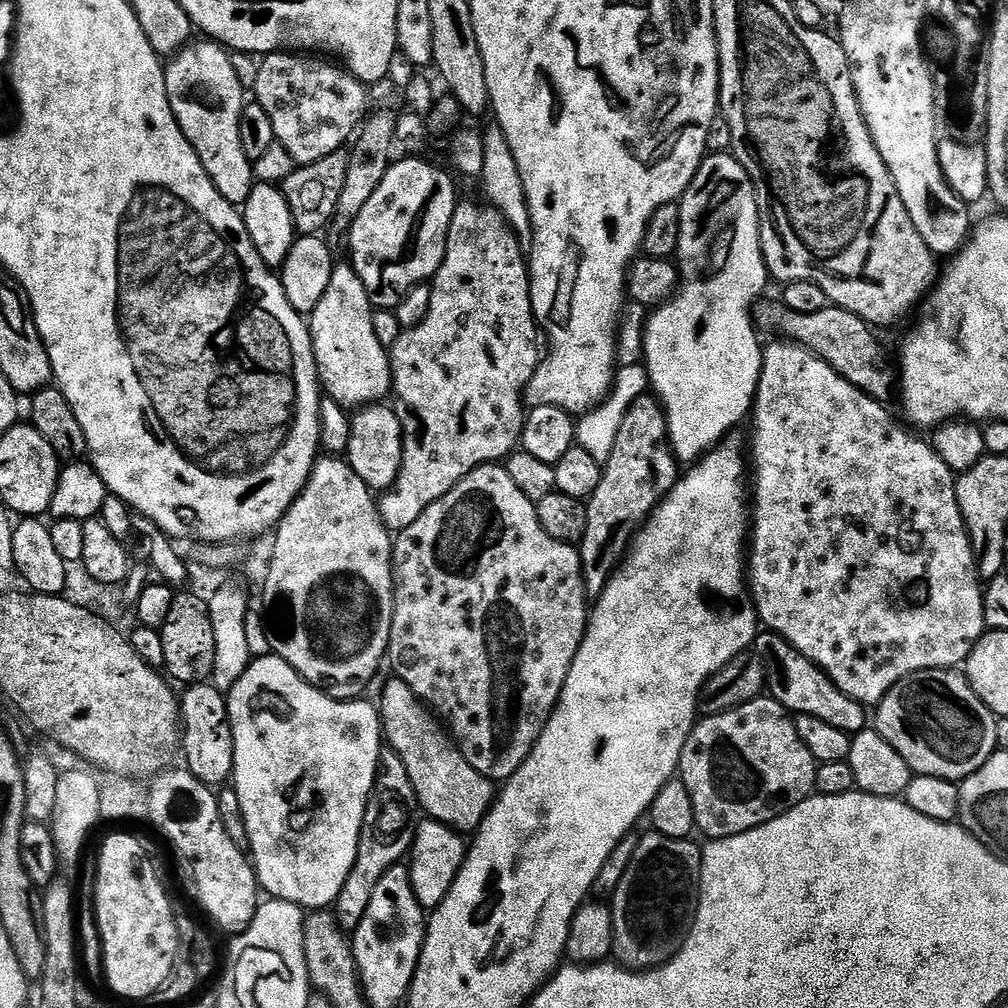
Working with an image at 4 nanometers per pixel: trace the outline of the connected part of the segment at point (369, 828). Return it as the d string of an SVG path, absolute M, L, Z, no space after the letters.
M381 751L380 767L376 769L376 784L368 796L362 822L356 861L346 878L346 886L342 886L334 905L334 915L341 929L355 930L360 925L366 914L366 906L370 906L370 898L374 898L374 886L378 886L382 874L386 874L386 870L401 863L409 855L417 823L418 805L410 776L406 774L406 768L402 766L402 760L396 752Z

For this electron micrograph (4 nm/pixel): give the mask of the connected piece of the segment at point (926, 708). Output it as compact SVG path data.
M955 668L915 672L899 680L875 705L874 712L874 730L898 750L918 776L963 782L997 751L997 717L974 694L963 671Z

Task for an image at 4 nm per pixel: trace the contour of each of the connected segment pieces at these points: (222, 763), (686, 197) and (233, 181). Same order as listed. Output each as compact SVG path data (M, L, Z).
M211 683L193 684L185 687L183 692L178 703L182 717L182 752L184 748L187 771L203 784L227 785L232 779L234 742L232 728L228 725L228 702L225 693L214 688Z
M705 155L704 161L696 171L696 177L680 197L680 241L676 247L674 257L678 265L678 291L666 304L661 304L647 317L644 326L644 349L642 363L648 369L648 383L651 391L658 397L658 403L664 410L664 417L668 420L668 442L677 461L688 466L708 455L717 444L725 439L724 436L731 428L736 428L740 423L749 419L750 413L756 402L756 387L760 384L760 371L764 365L761 337L754 327L754 309L761 299L764 287L770 281L768 266L764 262L764 252L760 248L760 206L756 185L748 176L746 169L740 165L735 155L712 156Z
M211 39L198 40L185 44L167 61L166 98L182 134L198 154L218 194L234 206L243 206L254 187L254 164L242 151L240 134L240 119L246 103L244 88L232 65L233 57Z

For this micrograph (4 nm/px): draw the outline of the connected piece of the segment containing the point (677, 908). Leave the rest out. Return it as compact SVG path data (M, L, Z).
M655 830L649 833L649 836L644 836L637 842L636 849L616 884L616 893L610 899L611 959L629 972L646 972L650 968L660 968L666 961L675 958L676 951L684 945L684 937L688 935L698 899L701 849L695 848L691 839L671 840Z

